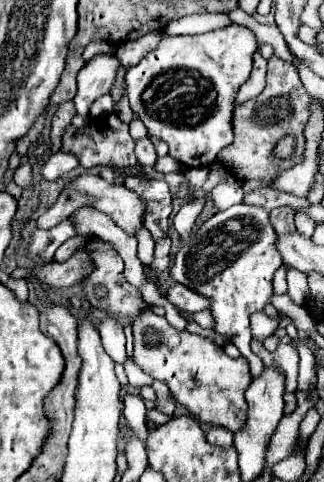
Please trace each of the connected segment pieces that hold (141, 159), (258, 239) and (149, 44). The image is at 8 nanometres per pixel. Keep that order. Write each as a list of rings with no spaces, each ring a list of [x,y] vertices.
[[[148,137],[136,141],[136,157],[138,157],[138,163],[140,163],[140,165],[148,165],[148,167],[152,167],[152,165],[156,163],[158,157],[156,157],[154,145],[152,145],[152,141],[150,141]]]
[[[236,203],[226,211],[220,211],[206,219],[198,231],[186,241],[170,269],[170,277],[196,293],[210,297],[212,315],[216,321],[214,331],[228,337],[250,363],[252,379],[264,371],[262,361],[250,349],[248,317],[254,311],[262,311],[272,299],[272,277],[282,265],[282,257],[276,251],[278,235],[268,219],[268,211],[248,203]]]
[[[152,33],[152,35],[144,35],[140,39],[134,41],[126,41],[116,49],[116,55],[122,59],[124,69],[128,71],[132,65],[136,65],[140,59],[144,59],[150,51],[154,51],[154,47],[160,43],[162,33]]]

